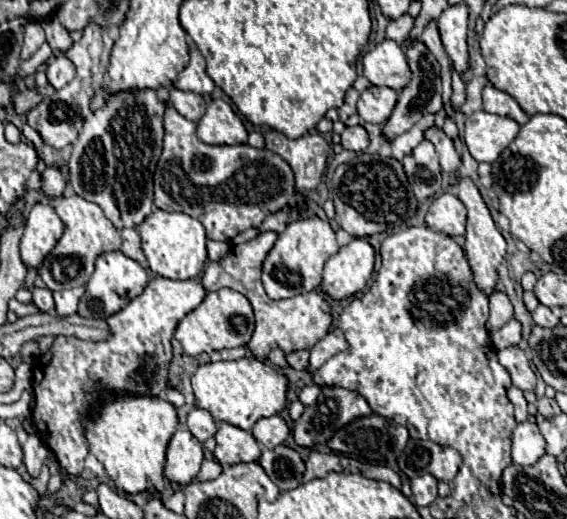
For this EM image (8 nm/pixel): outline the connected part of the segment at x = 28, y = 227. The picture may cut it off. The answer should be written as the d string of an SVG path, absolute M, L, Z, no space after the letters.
M36 203L26 219L24 235L20 239L20 255L28 267L40 267L44 255L52 251L60 235L64 233L64 223L56 215L52 205Z

